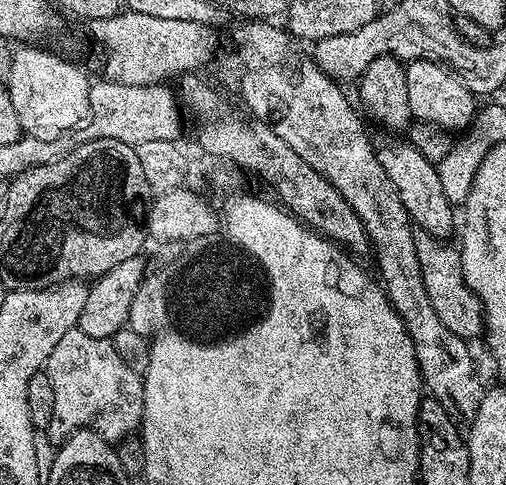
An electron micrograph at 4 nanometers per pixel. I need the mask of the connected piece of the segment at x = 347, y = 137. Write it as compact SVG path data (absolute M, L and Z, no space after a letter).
M255 18L250 22L243 22L232 34L231 44L235 47L235 53L223 64L224 82L235 88L236 94L243 99L242 107L254 119L264 121L273 130L273 134L281 138L281 142L287 143L296 154L301 154L301 158L305 158L305 162L309 162L309 166L313 166L313 170L325 177L339 191L341 198L349 202L357 218L361 218L371 240L373 254L379 262L378 279L413 342L419 374L423 377L426 391L439 400L441 406L445 406L452 416L474 416L477 406L481 406L485 384L475 377L475 360L471 357L472 345L453 334L453 330L449 330L449 326L445 326L445 322L437 318L437 310L433 310L433 302L429 302L429 294L425 294L421 262L417 262L417 249L413 246L416 227L411 223L411 216L397 195L397 186L389 182L389 174L385 174L381 166L376 145L371 145L371 140L363 129L363 120L355 113L354 106L347 101L346 94L339 89L342 87L321 71L314 59L307 57L306 60L305 57L299 56L292 37L282 27L274 28L271 24L274 23Z

